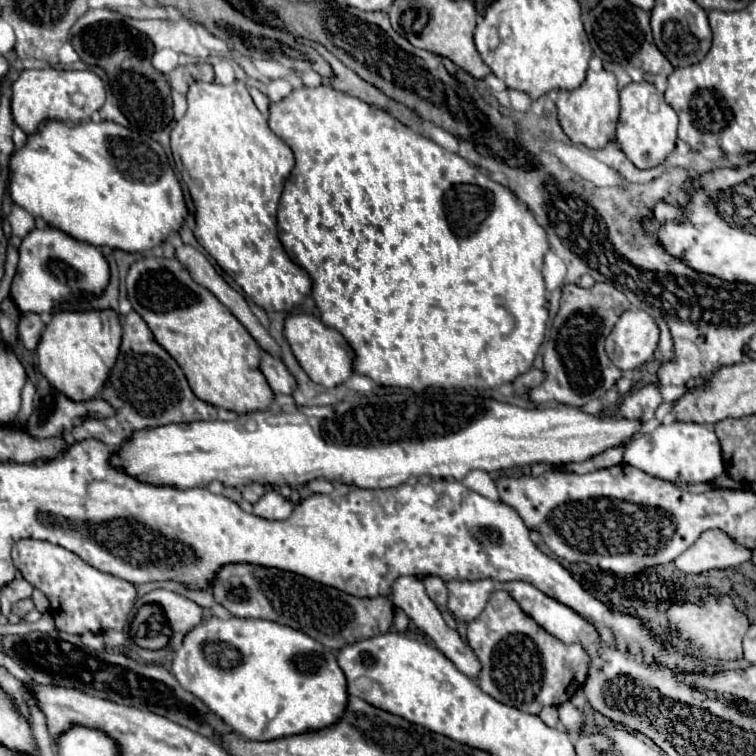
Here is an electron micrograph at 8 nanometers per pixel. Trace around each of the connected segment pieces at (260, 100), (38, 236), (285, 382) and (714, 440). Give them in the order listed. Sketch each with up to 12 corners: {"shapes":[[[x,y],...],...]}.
{"shapes":[[[251,88],[253,102],[263,116],[269,114],[269,98]],[[51,226],[19,246],[11,300],[51,312],[109,282],[103,252]],[[263,352],[259,370],[275,394],[291,394],[295,380],[281,360]],[[695,422],[661,424],[623,462],[667,482],[723,474],[719,438]]]}

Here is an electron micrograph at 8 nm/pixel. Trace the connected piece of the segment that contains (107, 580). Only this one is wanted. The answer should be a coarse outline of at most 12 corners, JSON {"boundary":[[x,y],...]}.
{"boundary":[[45,540],[13,562],[61,632],[121,630],[135,586]]}

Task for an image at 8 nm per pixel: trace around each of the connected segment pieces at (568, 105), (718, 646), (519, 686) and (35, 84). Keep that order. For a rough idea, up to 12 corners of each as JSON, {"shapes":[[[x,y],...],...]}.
{"shapes":[[[587,70],[575,90],[559,90],[559,122],[587,148],[615,138],[617,80]],[[731,596],[673,602],[669,636],[717,662],[743,658],[747,614]],[[505,590],[469,622],[479,688],[527,714],[567,702],[587,652]],[[23,70],[11,114],[25,134],[43,118],[83,122],[105,104],[89,70]]]}

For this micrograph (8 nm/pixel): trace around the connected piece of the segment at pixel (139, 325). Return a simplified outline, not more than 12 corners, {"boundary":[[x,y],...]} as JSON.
{"boundary":[[137,312],[99,398],[71,430],[121,448],[135,430],[219,418]]}

